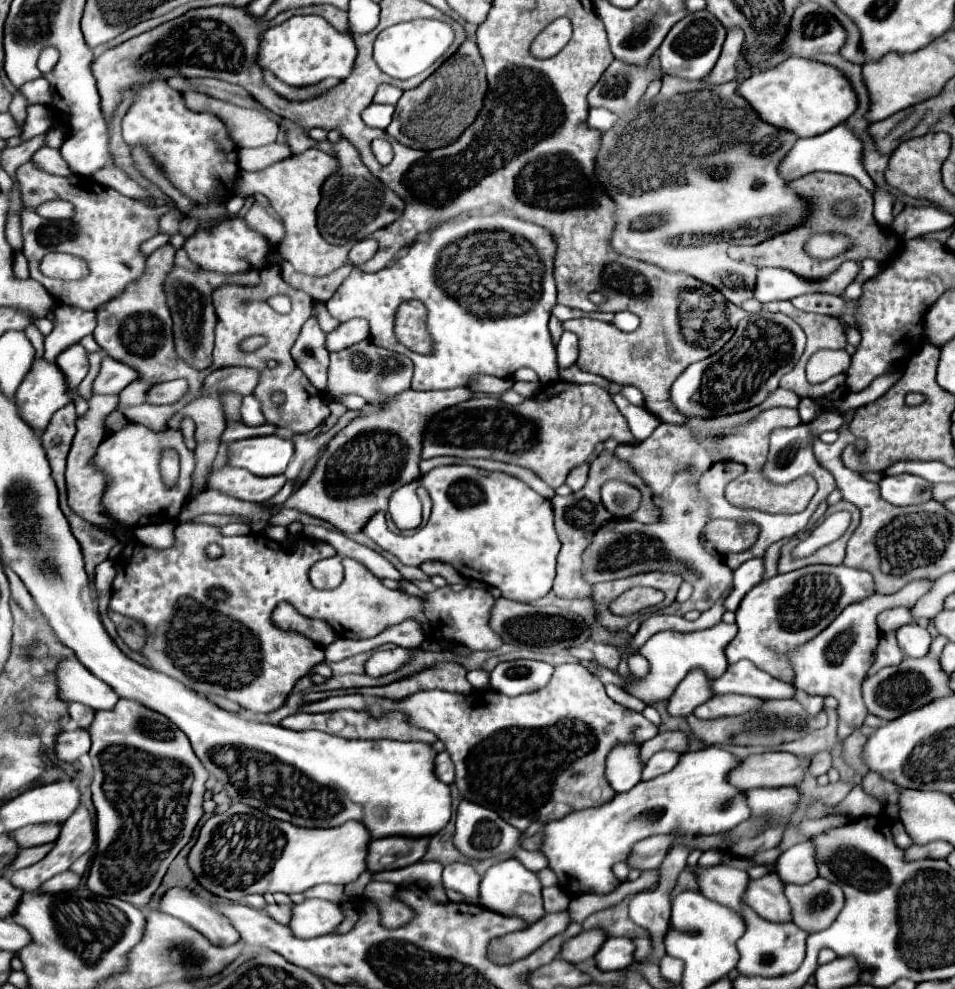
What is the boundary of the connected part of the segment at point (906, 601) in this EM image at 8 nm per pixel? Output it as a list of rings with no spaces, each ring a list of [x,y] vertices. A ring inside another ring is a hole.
[[[920,579],[912,581],[906,587],[902,587],[894,595],[870,595],[858,603],[848,605],[834,621],[824,629],[820,635],[816,635],[812,641],[806,641],[804,645],[798,645],[796,649],[788,651],[788,659],[794,669],[794,687],[808,693],[808,695],[832,695],[838,699],[838,737],[846,739],[852,731],[860,729],[864,723],[864,717],[868,715],[860,683],[866,677],[868,669],[872,667],[876,659],[876,645],[880,637],[880,629],[876,625],[876,617],[884,609],[894,607],[914,607],[914,603],[926,595],[932,589],[934,581]]]

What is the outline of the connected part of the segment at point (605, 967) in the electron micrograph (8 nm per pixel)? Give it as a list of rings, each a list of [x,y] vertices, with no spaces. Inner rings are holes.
[[[610,937],[600,947],[600,951],[592,957],[594,965],[600,971],[618,971],[632,963],[634,943],[628,937]]]

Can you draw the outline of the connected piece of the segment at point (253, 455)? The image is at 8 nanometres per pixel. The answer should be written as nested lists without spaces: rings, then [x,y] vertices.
[[[278,435],[240,439],[230,443],[228,463],[234,467],[244,467],[258,477],[280,475],[286,471],[290,457],[294,455],[294,445],[290,439]]]

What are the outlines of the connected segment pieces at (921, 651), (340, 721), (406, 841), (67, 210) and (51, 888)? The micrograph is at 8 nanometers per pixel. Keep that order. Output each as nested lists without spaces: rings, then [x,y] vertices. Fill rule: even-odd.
[[[910,623],[910,625],[900,627],[896,631],[896,639],[898,639],[900,651],[906,657],[926,657],[928,647],[932,643],[930,633],[924,627],[916,625],[916,623]]]
[[[332,711],[332,713],[318,713],[318,715],[310,715],[310,713],[296,713],[290,715],[286,719],[282,719],[280,723],[284,729],[292,729],[292,731],[306,731],[306,729],[318,729],[336,737],[344,737],[344,739],[396,739],[396,741],[420,741],[420,743],[434,743],[436,737],[430,731],[424,729],[412,729],[410,725],[404,723],[404,717],[400,713],[392,713],[388,717],[380,717],[380,719],[372,719],[366,711]]]
[[[384,837],[374,839],[368,845],[366,869],[370,873],[400,869],[412,863],[418,863],[426,853],[428,839],[410,839],[410,837]]]
[[[50,201],[48,205],[42,205],[38,213],[42,217],[52,217],[52,219],[72,217],[72,205],[68,205],[68,201]]]
[[[66,871],[62,875],[56,875],[52,877],[48,883],[40,885],[38,893],[60,893],[60,891],[72,891],[78,883],[80,883],[80,875],[72,873],[72,871]]]

